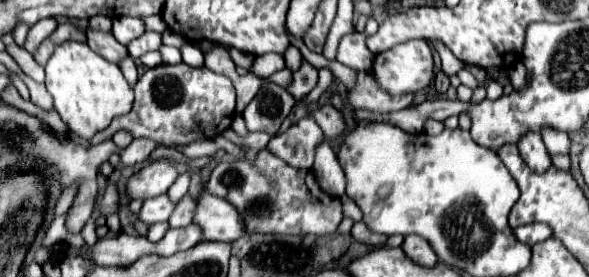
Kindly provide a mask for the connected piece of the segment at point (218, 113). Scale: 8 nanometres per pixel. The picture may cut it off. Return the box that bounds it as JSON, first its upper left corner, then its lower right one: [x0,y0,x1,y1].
[90,63,236,147]

